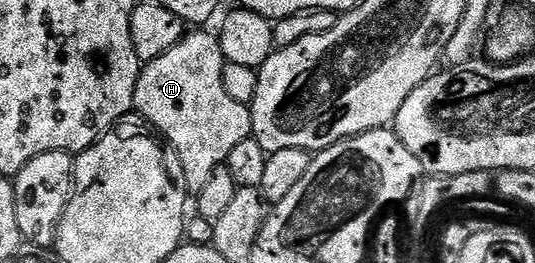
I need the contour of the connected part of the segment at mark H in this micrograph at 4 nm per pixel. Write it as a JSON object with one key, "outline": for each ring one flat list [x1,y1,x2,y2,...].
{"outline":[[209,30,186,31,185,37,175,42,175,46,167,50,167,54,159,54,159,58,148,61,142,67,133,99,134,109,138,113,141,111,140,119,146,125,154,124,158,128,156,131,168,141,171,148,173,143,177,160,181,163,181,172,185,175,184,187,193,194,203,190,203,185,210,180,211,174,215,174,217,168,224,165,231,150,235,150,239,142,250,139,253,134,253,113,250,105,235,102,235,98,229,97,223,86,223,70,227,61,221,49,221,41,214,33,212,36,205,31]]}

